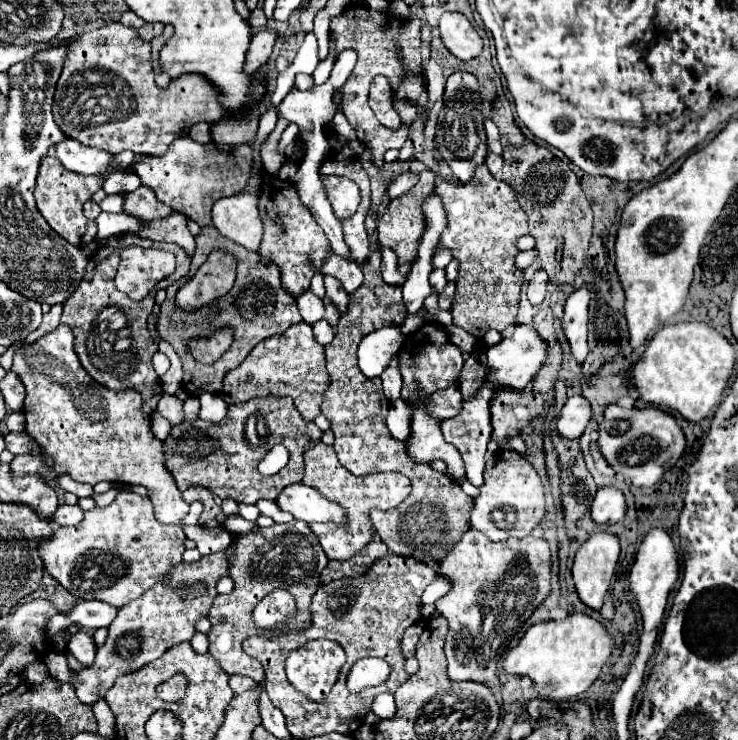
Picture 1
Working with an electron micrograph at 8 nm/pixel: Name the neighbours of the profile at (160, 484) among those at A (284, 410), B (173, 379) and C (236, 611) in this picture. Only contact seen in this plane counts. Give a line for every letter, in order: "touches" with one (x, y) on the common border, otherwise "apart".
A: touches (168, 470)
B: apart
C: touches (230, 543)

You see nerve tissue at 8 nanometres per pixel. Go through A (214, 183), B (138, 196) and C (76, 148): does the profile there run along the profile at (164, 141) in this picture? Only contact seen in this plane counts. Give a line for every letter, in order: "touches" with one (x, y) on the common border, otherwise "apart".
A: touches (165, 150)
B: apart
C: touches (89, 146)

